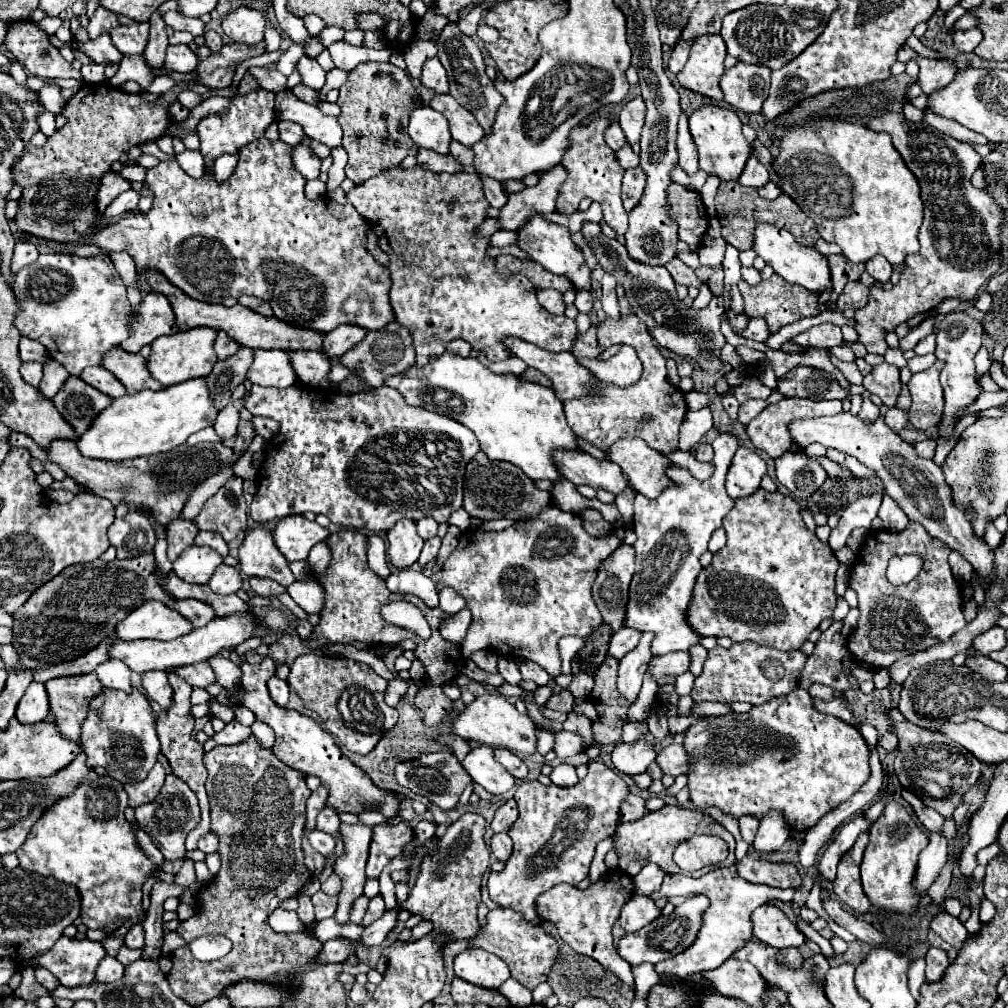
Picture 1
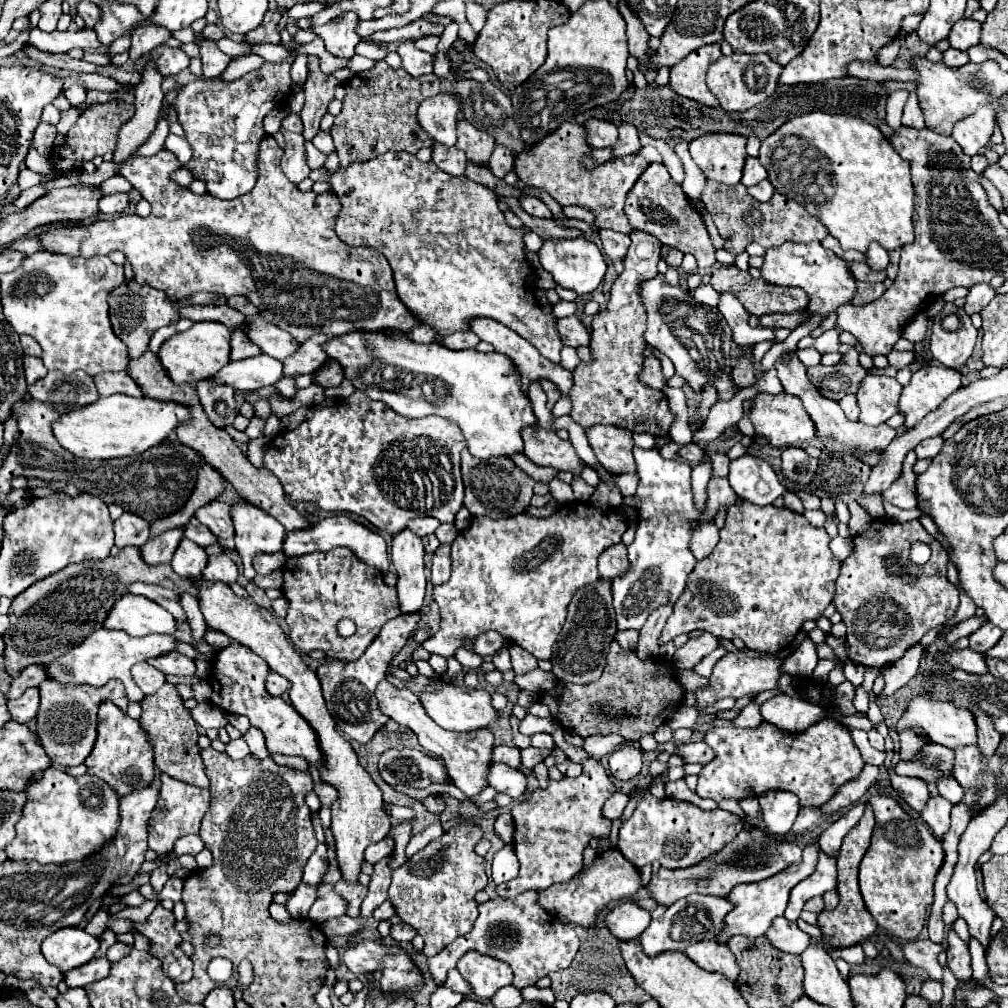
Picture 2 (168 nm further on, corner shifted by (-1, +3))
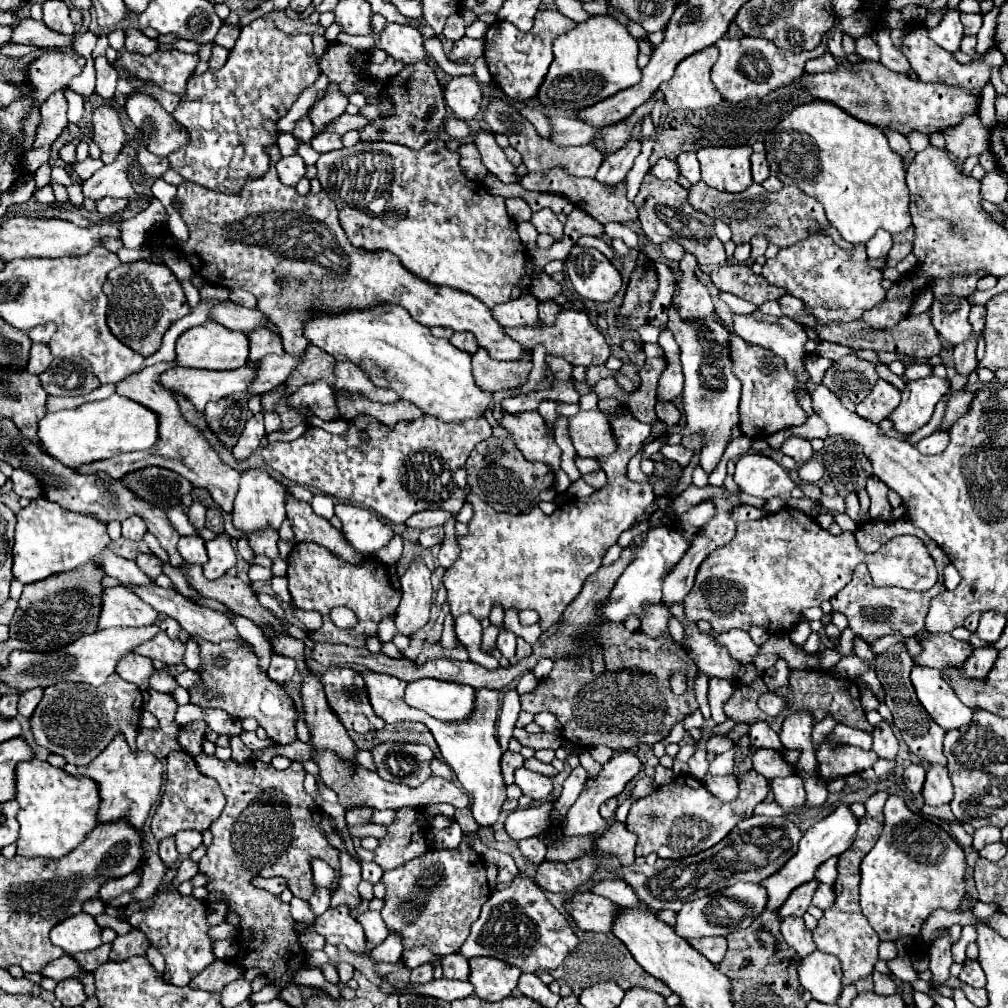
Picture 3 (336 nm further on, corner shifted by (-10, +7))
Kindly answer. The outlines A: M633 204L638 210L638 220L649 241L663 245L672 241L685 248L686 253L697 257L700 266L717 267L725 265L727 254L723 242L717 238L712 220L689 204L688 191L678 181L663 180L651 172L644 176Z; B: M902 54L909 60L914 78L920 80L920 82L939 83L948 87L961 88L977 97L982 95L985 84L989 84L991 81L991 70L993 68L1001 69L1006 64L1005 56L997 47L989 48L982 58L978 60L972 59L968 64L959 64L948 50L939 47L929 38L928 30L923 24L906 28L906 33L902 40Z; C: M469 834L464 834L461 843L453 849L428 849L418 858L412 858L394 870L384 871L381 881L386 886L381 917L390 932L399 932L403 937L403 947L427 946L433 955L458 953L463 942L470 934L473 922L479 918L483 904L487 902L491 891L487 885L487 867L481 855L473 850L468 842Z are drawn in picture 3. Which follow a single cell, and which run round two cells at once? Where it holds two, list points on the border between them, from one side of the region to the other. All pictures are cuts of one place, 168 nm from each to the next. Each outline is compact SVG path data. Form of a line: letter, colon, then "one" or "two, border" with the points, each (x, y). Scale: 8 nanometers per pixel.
A: one
B: one
C: one

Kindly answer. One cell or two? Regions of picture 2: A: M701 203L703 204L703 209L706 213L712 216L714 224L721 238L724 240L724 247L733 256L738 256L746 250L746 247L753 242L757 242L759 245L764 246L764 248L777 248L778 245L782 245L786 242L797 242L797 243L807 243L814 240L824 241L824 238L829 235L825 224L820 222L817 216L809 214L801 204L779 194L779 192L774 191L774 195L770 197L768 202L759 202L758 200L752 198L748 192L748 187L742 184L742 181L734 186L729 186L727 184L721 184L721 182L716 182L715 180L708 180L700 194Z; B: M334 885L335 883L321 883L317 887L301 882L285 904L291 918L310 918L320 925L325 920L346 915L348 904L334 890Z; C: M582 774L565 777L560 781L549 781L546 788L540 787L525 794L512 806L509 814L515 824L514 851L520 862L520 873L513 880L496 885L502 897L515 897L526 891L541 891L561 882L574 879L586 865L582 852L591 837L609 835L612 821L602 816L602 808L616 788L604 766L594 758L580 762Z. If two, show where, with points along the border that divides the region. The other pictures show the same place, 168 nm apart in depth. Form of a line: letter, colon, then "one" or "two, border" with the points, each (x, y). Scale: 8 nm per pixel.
A: one
B: two, border (317, 887), (315, 899), (308, 910), (309, 917)
C: one

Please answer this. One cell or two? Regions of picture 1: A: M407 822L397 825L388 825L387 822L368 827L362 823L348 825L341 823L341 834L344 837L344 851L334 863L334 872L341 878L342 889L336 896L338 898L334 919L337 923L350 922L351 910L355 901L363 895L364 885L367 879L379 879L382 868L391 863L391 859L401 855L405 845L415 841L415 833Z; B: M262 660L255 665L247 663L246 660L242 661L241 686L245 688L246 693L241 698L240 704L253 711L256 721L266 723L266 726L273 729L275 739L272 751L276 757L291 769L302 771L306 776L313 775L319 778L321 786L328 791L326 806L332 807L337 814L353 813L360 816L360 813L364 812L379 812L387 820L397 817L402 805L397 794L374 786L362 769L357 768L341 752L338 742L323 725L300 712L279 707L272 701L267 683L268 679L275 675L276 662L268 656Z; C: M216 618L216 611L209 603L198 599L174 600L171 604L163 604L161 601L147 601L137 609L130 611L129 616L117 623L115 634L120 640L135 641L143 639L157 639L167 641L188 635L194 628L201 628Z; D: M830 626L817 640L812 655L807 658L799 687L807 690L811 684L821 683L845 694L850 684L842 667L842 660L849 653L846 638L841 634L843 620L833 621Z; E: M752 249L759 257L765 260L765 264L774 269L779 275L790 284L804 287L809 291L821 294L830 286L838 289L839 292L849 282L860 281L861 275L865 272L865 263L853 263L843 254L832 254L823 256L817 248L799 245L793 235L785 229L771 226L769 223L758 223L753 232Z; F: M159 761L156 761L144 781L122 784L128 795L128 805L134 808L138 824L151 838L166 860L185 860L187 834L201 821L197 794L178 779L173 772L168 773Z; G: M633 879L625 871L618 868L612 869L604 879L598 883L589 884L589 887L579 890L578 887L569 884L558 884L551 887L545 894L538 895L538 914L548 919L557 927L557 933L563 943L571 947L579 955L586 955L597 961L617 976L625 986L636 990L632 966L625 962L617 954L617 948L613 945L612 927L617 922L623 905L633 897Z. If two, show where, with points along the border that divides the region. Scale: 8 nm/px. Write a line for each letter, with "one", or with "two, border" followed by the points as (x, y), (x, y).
A: two, border (373, 827), (365, 864), (365, 875), (367, 878)
B: one
C: two, border (168, 605), (182, 614), (194, 627)
D: one
E: two, border (826, 256), (829, 271), (832, 285)
F: two, border (168, 773), (156, 796), (151, 801), (137, 805), (134, 808)
G: one

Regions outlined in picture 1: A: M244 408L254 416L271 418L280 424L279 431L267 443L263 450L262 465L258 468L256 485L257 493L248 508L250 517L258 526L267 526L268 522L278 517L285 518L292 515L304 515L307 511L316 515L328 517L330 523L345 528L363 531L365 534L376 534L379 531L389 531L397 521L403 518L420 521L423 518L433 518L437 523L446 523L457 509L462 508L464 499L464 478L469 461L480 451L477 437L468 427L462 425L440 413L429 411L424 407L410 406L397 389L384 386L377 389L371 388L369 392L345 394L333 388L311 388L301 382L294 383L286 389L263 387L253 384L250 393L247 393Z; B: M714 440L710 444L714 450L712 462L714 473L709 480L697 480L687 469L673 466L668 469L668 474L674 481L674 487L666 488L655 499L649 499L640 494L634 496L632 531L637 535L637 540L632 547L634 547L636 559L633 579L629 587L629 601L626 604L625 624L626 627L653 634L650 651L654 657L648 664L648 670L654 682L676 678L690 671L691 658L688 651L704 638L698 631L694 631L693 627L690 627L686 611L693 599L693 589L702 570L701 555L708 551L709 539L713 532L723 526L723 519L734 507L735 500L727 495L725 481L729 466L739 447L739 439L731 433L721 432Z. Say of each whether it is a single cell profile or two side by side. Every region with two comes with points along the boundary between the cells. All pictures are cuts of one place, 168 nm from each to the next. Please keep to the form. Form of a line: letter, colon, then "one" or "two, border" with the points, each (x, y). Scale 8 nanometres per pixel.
A: one
B: two, border (687, 652), (685, 650), (678, 650), (654, 656)

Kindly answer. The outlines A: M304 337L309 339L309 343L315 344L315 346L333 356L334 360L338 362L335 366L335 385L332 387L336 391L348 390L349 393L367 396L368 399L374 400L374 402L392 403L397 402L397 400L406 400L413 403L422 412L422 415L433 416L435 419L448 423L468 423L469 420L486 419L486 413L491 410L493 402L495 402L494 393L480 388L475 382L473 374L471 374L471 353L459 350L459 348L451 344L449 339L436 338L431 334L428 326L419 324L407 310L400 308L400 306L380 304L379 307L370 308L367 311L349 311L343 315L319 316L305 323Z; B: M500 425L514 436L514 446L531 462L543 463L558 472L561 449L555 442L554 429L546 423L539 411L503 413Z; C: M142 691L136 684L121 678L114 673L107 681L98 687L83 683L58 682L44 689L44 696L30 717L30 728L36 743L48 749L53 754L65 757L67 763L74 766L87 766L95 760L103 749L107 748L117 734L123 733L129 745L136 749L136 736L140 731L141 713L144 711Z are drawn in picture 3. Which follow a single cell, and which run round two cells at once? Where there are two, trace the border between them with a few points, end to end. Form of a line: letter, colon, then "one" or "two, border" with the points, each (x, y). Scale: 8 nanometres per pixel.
A: two, border (338, 363), (352, 363), (377, 387), (390, 388), (400, 399)
B: one
C: one

